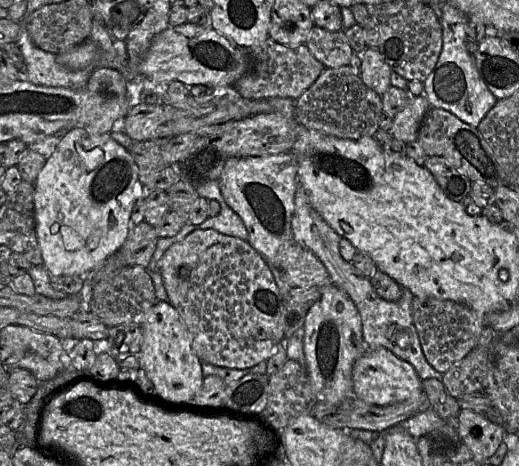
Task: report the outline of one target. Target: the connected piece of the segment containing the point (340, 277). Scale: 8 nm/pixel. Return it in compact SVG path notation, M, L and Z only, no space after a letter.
M298 184L294 198L294 213L291 220L293 241L301 247L311 251L326 267L330 281L341 287L346 281L352 279L352 263L345 261L339 252L341 237L326 223L319 213L312 207L305 190Z

